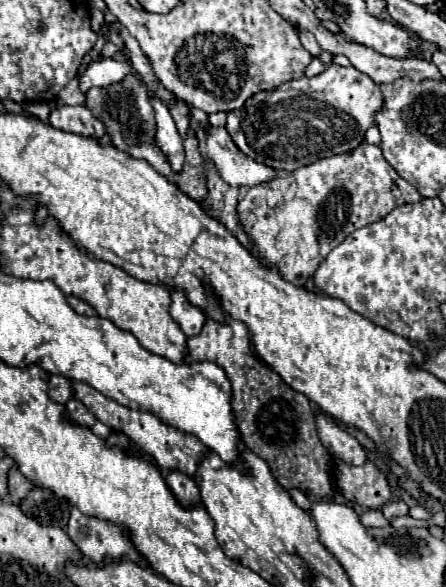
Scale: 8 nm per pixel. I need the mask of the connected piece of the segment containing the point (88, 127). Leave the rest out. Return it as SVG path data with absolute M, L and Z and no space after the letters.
M60 106L50 114L50 126L62 132L72 132L100 140L104 136L102 122L92 118L86 106Z

